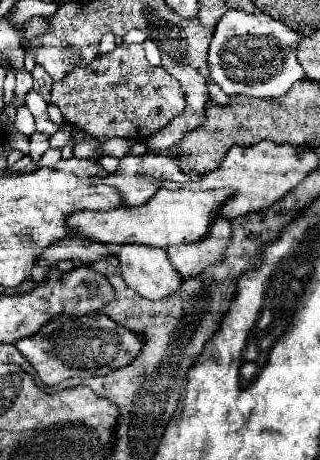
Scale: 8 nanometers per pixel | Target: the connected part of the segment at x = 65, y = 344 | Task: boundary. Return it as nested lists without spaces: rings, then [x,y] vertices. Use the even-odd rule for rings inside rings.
[[[105,314],[93,316],[55,316],[47,322],[39,334],[19,340],[17,350],[33,364],[39,378],[47,386],[57,386],[59,382],[81,376],[105,376],[113,370],[119,370],[131,364],[143,348],[143,336],[127,330],[125,326],[117,324],[115,320],[107,318]]]

